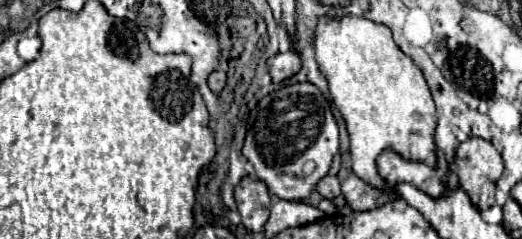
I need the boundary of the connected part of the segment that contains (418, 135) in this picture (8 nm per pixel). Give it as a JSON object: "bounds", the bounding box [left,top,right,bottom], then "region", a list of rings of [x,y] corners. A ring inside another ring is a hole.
{"bounds":[314,16,436,188],"region":[[[324,16],[318,20],[314,46],[316,46],[318,66],[330,84],[332,100],[346,120],[346,128],[350,134],[350,154],[352,154],[354,174],[358,174],[374,188],[384,188],[384,180],[376,172],[376,156],[386,148],[392,148],[404,158],[414,158],[414,160],[426,162],[428,166],[434,166],[436,162],[434,102],[422,72],[394,44],[392,32],[382,24],[376,24],[366,18],[358,18],[358,16],[346,16],[342,20],[330,20],[328,16]]]}

